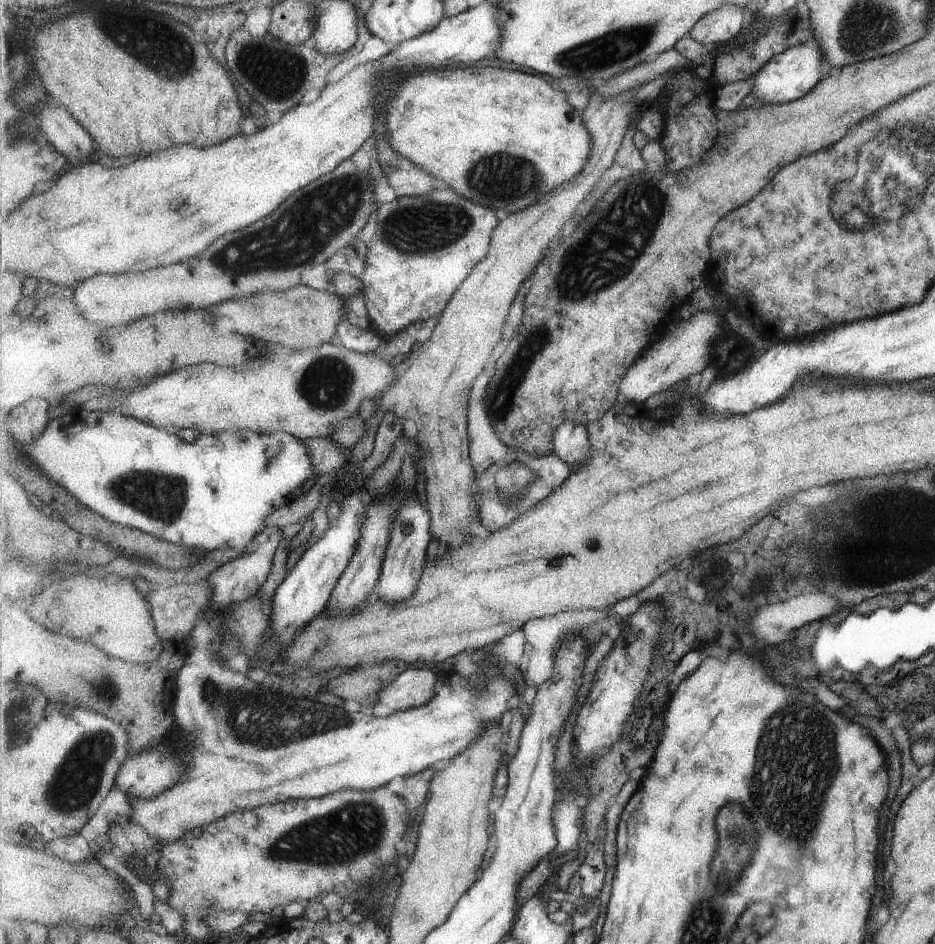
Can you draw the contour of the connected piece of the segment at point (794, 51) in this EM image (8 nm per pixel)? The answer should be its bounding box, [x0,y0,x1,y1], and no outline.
[751,40,824,104]

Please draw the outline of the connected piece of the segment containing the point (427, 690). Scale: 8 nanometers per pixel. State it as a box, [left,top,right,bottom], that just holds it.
[379,664,439,711]

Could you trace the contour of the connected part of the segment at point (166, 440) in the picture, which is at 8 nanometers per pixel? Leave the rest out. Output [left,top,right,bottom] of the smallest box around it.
[12,410,320,550]

